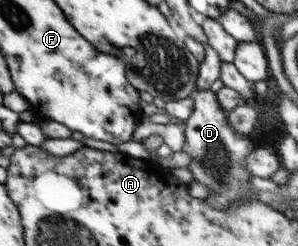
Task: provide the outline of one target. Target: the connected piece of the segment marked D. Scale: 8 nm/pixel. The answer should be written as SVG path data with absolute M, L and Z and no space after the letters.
M210 94L193 95L194 110L190 118L185 122L185 141L189 146L188 154L192 158L192 162L187 169L194 175L195 180L202 185L207 185L210 188L211 194L206 196L205 202L208 202L212 207L216 209L228 209L229 204L237 202L237 200L248 200L245 195L242 198L238 198L238 192L246 188L252 188L248 183L249 177L245 170L246 155L250 155L258 144L250 139L248 135L241 134L240 131L234 130L230 126L229 115L225 111L225 108L221 106L221 102L216 96Z

